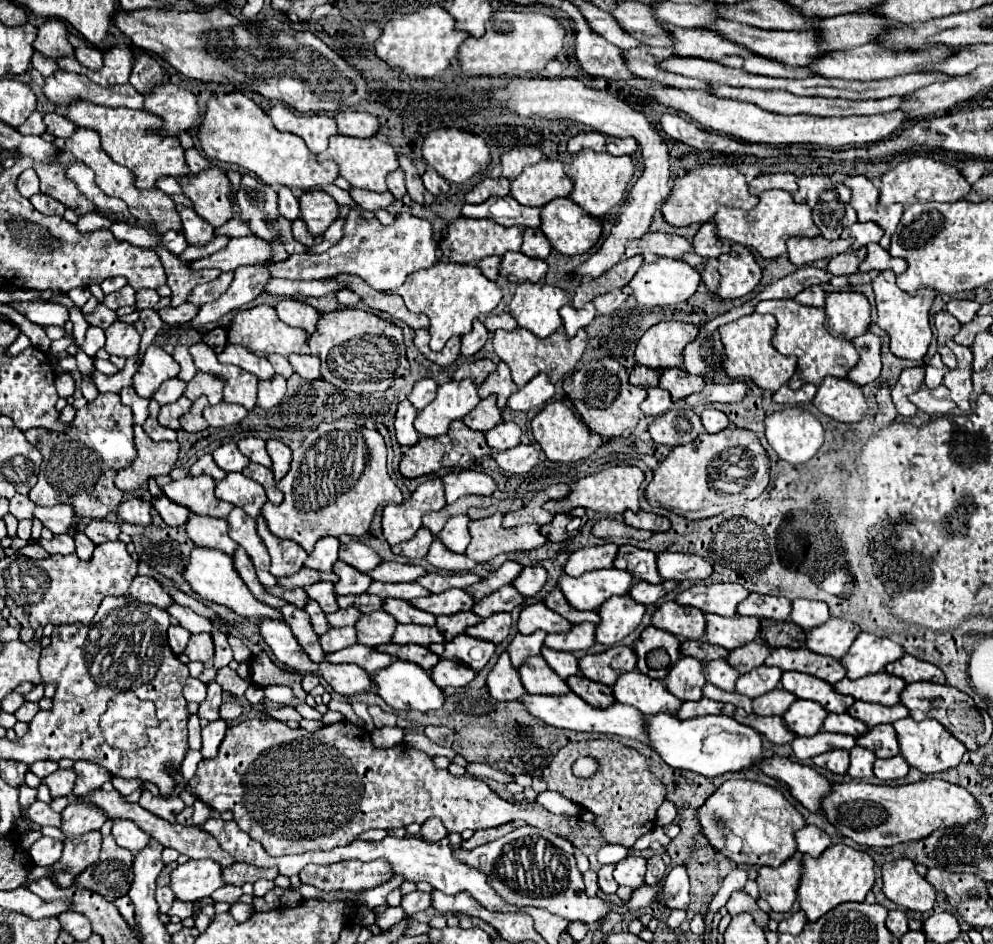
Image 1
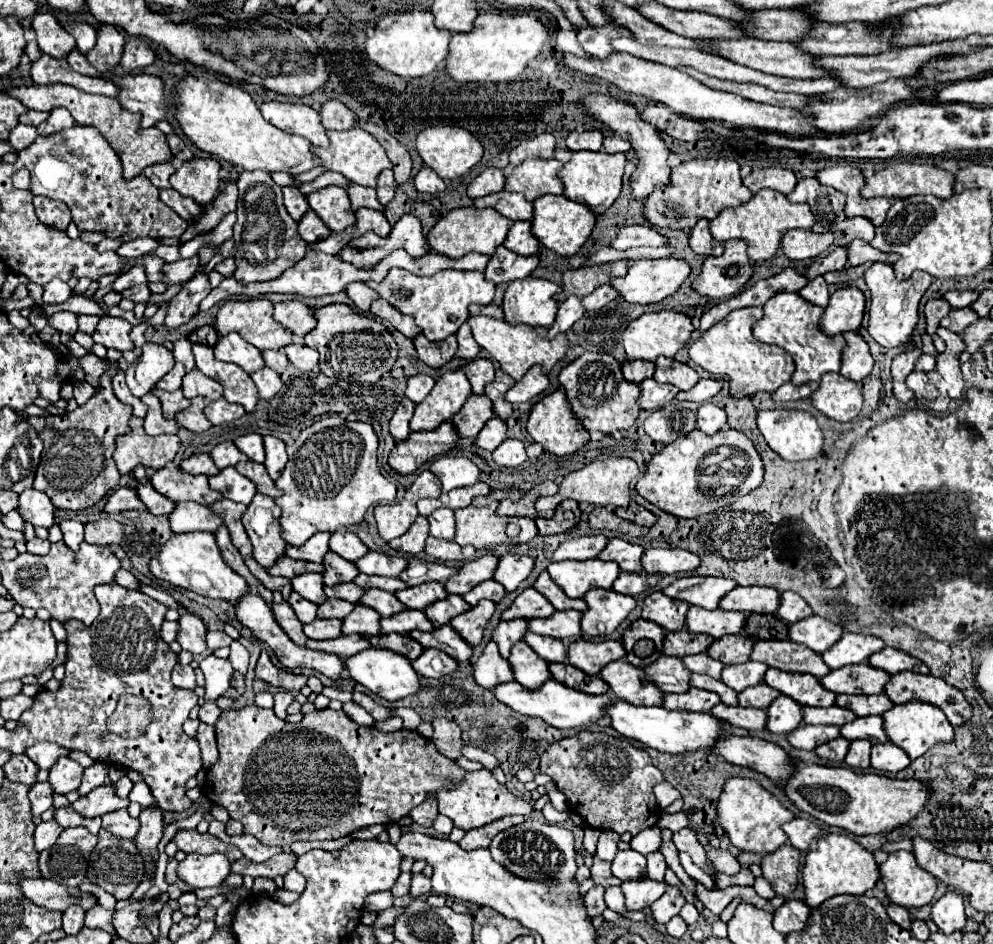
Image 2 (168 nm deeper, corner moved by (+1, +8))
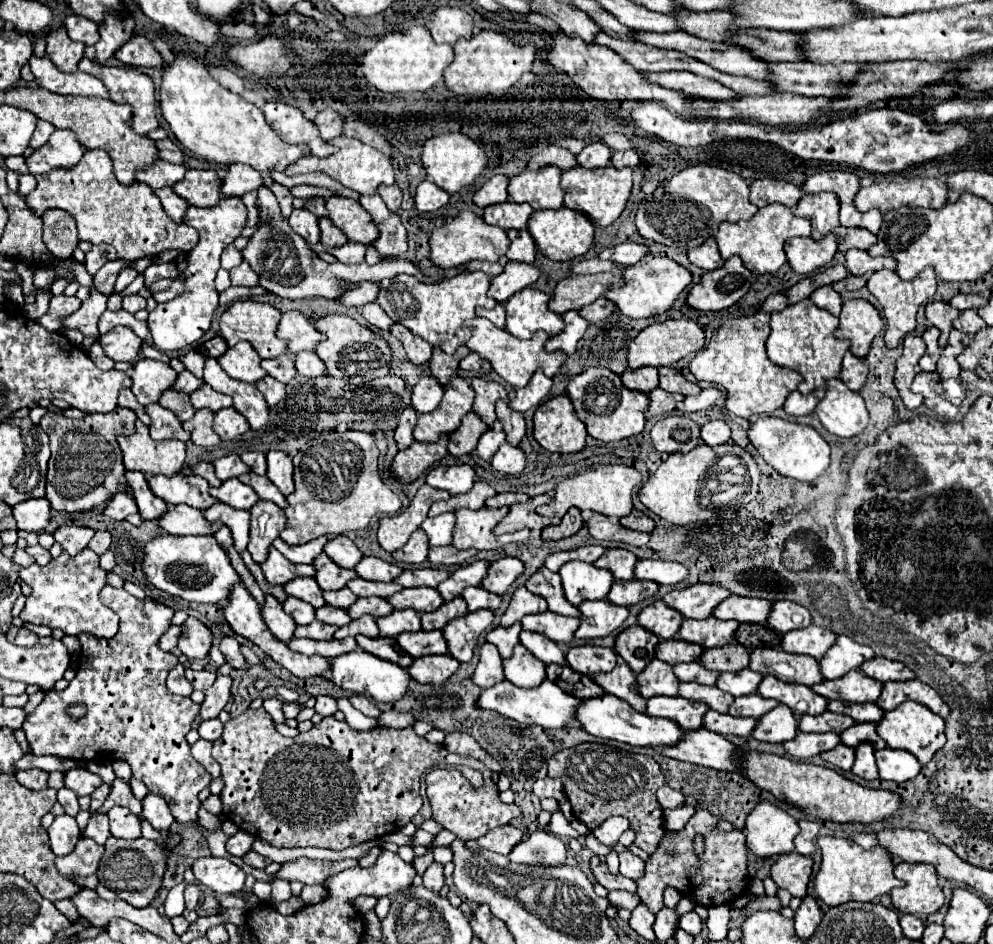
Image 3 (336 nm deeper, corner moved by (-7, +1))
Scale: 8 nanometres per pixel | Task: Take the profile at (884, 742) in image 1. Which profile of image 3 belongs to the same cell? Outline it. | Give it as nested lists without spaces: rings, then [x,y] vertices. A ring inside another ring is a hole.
[[[866,722],[866,724],[854,724],[852,728],[844,730],[844,732],[840,734],[840,742],[842,742],[844,746],[852,746],[852,748],[856,748],[856,746],[862,744],[862,742],[872,744],[876,750],[886,748],[886,742],[878,736],[876,724],[872,724],[872,722]]]

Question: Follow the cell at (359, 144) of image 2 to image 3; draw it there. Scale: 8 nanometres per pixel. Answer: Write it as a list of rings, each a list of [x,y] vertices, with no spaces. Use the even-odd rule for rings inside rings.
[[[338,136],[334,140],[330,140],[334,146],[338,146],[338,152],[328,156],[328,158],[316,158],[316,156],[308,156],[308,158],[300,158],[296,160],[296,164],[292,164],[292,168],[288,168],[288,172],[284,172],[286,176],[298,176],[298,174],[308,174],[308,172],[322,172],[330,178],[334,178],[336,182],[340,182],[346,188],[356,190],[358,194],[378,194],[382,196],[384,204],[392,210],[398,212],[400,204],[402,204],[402,192],[400,188],[394,184],[394,168],[392,168],[392,160],[388,156],[384,156],[384,152],[362,144],[356,138],[346,138],[346,136]],[[388,184],[388,186],[386,186]],[[392,184],[392,186],[390,186]]]

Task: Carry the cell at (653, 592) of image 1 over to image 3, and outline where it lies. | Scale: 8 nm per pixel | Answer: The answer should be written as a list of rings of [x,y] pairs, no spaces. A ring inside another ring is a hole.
[[[628,580],[628,582],[614,582],[610,592],[608,592],[608,600],[618,604],[618,606],[626,606],[630,608],[632,604],[638,604],[642,600],[646,600],[646,590],[642,588],[640,580]]]

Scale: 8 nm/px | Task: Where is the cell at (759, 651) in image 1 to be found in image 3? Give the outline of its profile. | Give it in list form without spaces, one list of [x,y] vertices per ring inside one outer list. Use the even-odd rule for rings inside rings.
[[[730,644],[722,648],[710,648],[704,650],[700,656],[700,662],[704,668],[714,672],[740,672],[748,668],[748,650],[740,644]]]

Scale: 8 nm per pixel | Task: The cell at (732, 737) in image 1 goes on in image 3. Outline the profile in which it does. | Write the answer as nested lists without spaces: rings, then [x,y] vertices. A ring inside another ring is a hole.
[[[602,694],[602,696],[596,696],[596,698],[582,700],[576,706],[574,718],[580,722],[584,732],[588,732],[596,738],[610,738],[610,740],[632,744],[632,746],[652,746],[652,748],[656,748],[656,746],[674,746],[684,734],[684,730],[678,724],[674,724],[672,720],[640,714],[632,706],[624,704],[624,700],[620,700],[612,694]]]

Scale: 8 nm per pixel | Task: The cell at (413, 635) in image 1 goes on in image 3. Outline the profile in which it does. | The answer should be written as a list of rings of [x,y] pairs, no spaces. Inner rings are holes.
[[[406,608],[406,610],[392,610],[384,618],[376,618],[376,624],[380,628],[380,636],[394,638],[402,632],[416,632],[422,630],[420,626],[420,614]]]

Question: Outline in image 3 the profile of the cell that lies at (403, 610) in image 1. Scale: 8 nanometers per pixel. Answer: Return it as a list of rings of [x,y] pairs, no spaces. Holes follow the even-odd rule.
[[[358,598],[356,604],[352,604],[348,608],[348,616],[360,618],[362,614],[370,614],[370,616],[378,618],[378,616],[388,616],[392,610],[394,608],[384,598]]]

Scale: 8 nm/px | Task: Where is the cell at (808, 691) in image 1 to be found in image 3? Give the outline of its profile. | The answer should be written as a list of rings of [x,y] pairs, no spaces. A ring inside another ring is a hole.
[[[764,676],[758,694],[764,698],[774,698],[780,704],[786,704],[796,718],[804,714],[822,714],[826,710],[826,700],[822,696],[816,696],[808,686],[802,684],[788,684],[782,680],[776,680],[774,676]]]

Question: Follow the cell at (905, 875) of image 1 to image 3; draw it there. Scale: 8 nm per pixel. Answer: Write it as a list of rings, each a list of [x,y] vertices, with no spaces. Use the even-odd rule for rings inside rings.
[[[900,862],[894,870],[896,878],[904,880],[906,886],[902,888],[894,888],[890,892],[892,896],[892,904],[896,910],[900,910],[902,914],[934,914],[942,904],[944,904],[944,894],[938,886],[938,874],[936,874],[936,868],[932,864],[908,864],[908,862]]]

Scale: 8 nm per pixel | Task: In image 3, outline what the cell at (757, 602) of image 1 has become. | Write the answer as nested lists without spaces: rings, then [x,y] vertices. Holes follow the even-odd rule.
[[[728,596],[728,600],[716,606],[712,612],[720,620],[736,620],[750,624],[766,624],[772,602],[760,598],[744,598],[744,596]]]

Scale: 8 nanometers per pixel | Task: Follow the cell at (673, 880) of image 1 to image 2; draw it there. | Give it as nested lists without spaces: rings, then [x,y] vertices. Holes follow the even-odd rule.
[[[670,887],[656,903],[652,903],[652,913],[654,913],[656,923],[662,923],[662,925],[668,923],[670,917],[680,913],[684,903],[686,903],[686,899],[680,893],[680,889],[678,887]]]

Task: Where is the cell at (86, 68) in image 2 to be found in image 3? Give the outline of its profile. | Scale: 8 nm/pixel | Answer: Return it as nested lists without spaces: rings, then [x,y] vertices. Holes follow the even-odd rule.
[[[82,58],[80,64],[78,64],[78,70],[82,72],[88,72],[96,78],[100,78],[104,82],[104,86],[108,88],[110,92],[110,98],[116,102],[116,104],[130,104],[132,106],[132,114],[134,114],[134,132],[136,134],[148,134],[150,130],[158,128],[158,118],[156,118],[156,98],[154,98],[154,84],[152,84],[152,78],[142,74],[140,70],[136,68],[124,68],[124,66],[104,66],[96,60],[88,60],[88,58]]]

